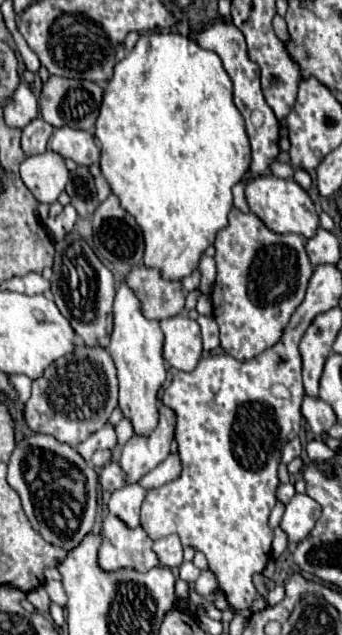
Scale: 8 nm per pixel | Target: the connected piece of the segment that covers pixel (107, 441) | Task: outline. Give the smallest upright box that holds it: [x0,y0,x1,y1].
[77,423,117,463]

